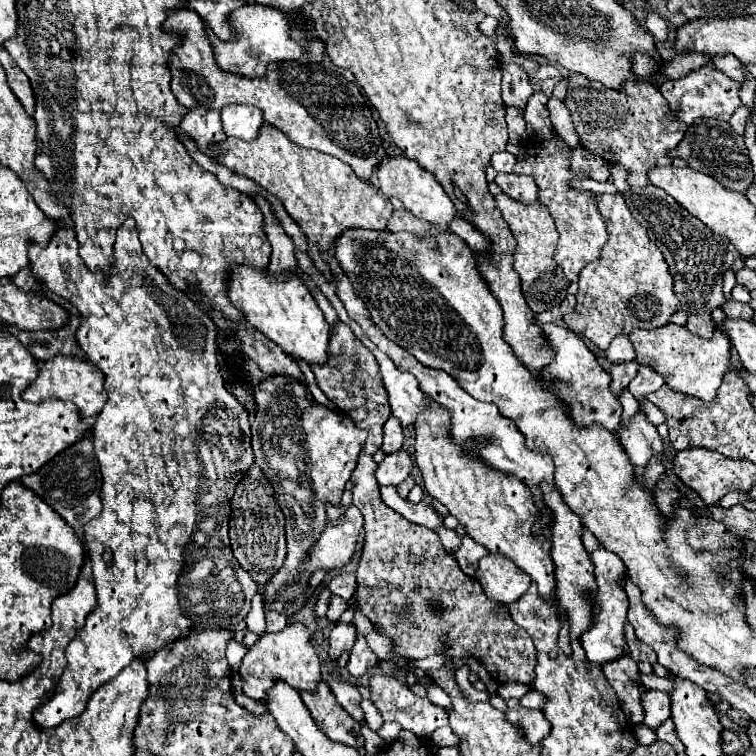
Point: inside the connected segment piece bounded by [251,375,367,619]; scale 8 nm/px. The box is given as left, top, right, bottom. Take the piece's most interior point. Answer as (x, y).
(308, 451)

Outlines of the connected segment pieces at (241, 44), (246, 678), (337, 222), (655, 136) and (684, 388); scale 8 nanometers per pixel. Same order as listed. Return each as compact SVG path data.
M255 1L245 3L243 7L233 11L229 15L229 25L231 25L231 29L235 29L233 41L221 41L219 37L215 37L211 33L211 29L207 29L207 37L211 41L215 61L221 69L233 71L239 75L247 75L247 77L265 75L265 67L271 61L301 59L303 47L299 47L299 43L295 43L295 39L291 39L291 31L295 31L295 27L303 27L303 31L313 33L313 29L315 29L315 25L311 23L311 17L307 17L307 15L301 15L301 13L287 15L287 11L275 11L275 7L263 7Z
M291 621L285 629L277 633L261 635L257 643L243 657L241 667L239 667L239 677L243 683L243 693L261 703L265 703L265 691L271 687L271 681L275 679L287 681L297 691L299 689L313 691L317 683L321 681L321 663L311 643L309 629L299 621Z
M265 123L259 139L251 143L225 139L223 143L215 143L215 147L223 147L223 159L219 159L219 163L273 193L301 231L321 249L331 249L341 231L349 227L385 229L393 213L389 197L369 181L359 179L343 161L315 149L297 147L297 143L291 143L287 135L275 127L265 133Z
M569 75L567 97L563 101L571 111L575 131L579 135L579 145L587 147L593 155L599 155L605 163L623 165L629 175L627 183L631 187L647 187L649 169L671 165L671 149L679 145L685 135L687 125L679 123L661 91L651 83L626 81L623 91L607 89L601 83L591 83L583 75Z
M667 323L653 331L633 331L631 341L637 349L637 363L653 367L659 375L663 375L665 383L673 391L681 391L703 401L711 401L715 397L717 387L721 385L721 377L729 369L733 357L731 341L727 333L719 329L715 329L711 339L699 339L699 335L687 331L687 327Z

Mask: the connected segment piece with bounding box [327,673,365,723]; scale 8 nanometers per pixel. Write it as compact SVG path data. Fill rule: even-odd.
M333 673L327 675L327 683L329 683L333 695L337 697L339 705L343 705L345 711L347 711L353 719L365 723L365 719L363 719L363 711L361 711L361 707L359 707L359 703L361 703L361 695L359 695L357 687L351 685L349 681L343 681L343 679L335 677Z

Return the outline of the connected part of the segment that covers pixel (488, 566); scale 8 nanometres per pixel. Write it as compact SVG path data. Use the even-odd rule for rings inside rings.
M487 555L475 573L485 595L499 603L517 601L531 585L531 577L503 555Z

